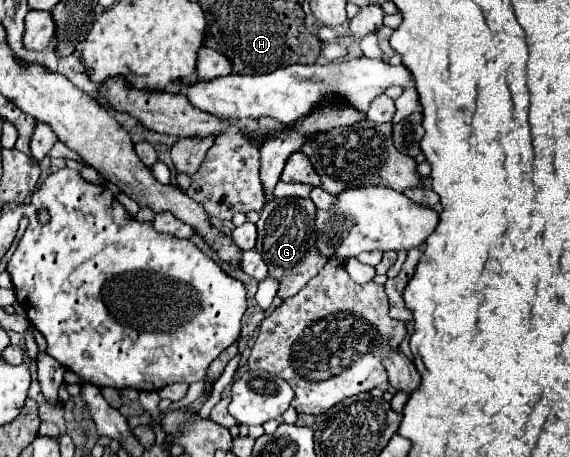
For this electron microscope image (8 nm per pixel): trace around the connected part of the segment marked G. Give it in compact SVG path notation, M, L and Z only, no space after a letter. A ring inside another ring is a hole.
M309 197L273 199L261 211L261 219L257 221L259 235L255 249L269 265L269 277L279 281L279 299L289 299L299 293L327 261L321 253L317 253L317 247L313 247L313 215L317 215L317 205Z

